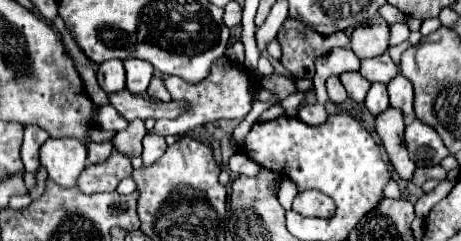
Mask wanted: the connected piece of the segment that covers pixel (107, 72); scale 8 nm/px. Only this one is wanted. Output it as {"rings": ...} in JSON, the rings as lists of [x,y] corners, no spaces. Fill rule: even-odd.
{"rings":[[[107,60],[99,66],[97,70],[97,80],[99,86],[107,92],[119,92],[125,88],[125,70],[123,70],[123,62],[121,60]]]}

